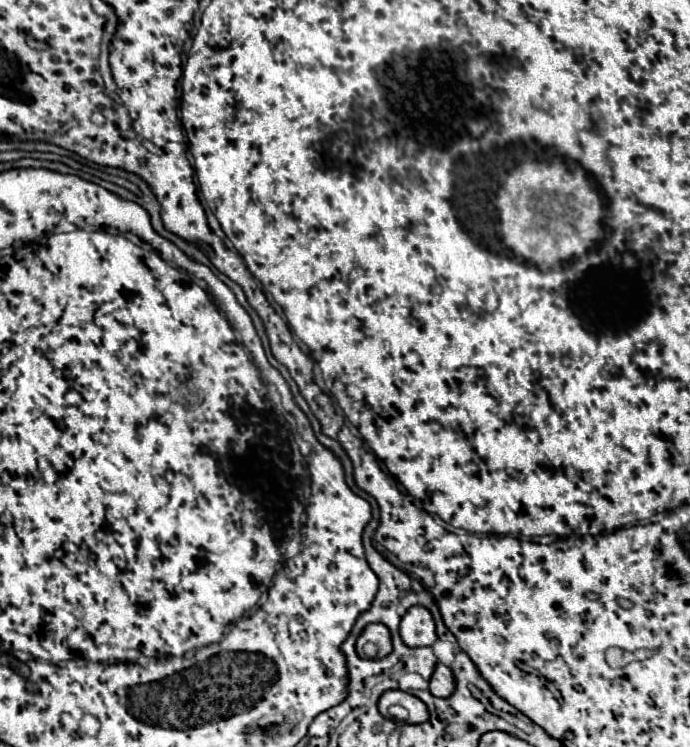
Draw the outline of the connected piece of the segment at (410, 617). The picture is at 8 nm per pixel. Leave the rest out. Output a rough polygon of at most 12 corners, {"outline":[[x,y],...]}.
{"outline":[[411,606],[401,618],[407,646],[431,646],[435,622],[425,606]]}

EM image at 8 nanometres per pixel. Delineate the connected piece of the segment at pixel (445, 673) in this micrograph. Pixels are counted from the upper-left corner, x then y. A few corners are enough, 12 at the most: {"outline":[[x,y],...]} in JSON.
{"outline":[[437,664],[429,690],[437,698],[455,692],[453,670]]}

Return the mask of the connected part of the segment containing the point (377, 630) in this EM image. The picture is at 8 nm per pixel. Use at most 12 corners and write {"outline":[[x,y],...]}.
{"outline":[[369,624],[357,640],[365,658],[365,642],[379,646],[379,658],[391,654],[391,632],[383,624]]}

